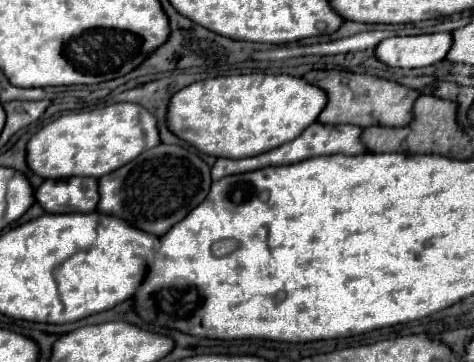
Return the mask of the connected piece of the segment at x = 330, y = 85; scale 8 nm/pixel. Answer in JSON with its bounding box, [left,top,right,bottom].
[304,71,420,127]

